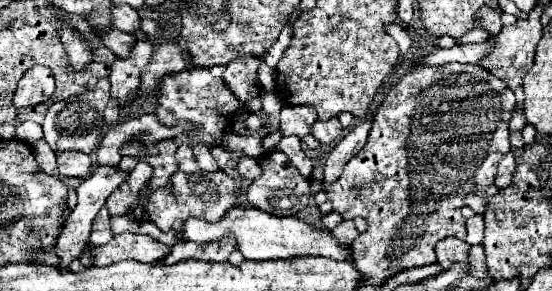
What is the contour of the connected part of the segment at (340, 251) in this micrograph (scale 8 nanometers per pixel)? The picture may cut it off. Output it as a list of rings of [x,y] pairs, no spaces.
[[[234,207],[226,213],[224,221],[218,223],[204,223],[196,221],[194,217],[184,223],[182,237],[194,243],[210,243],[220,241],[226,231],[236,235],[236,245],[246,259],[290,259],[290,257],[326,257],[332,261],[346,261],[350,259],[350,247],[336,241],[336,237],[328,229],[318,229],[302,219],[296,217],[276,217],[260,209],[242,209]]]

